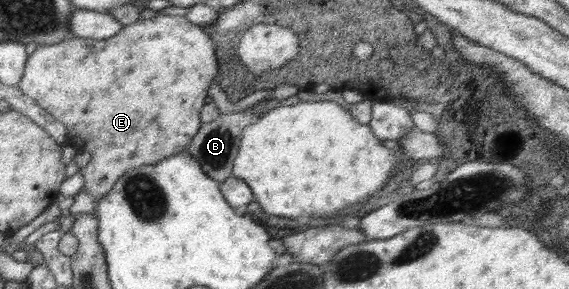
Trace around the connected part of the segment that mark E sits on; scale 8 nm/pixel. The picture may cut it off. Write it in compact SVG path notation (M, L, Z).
M157 16L152 19L137 21L135 24L126 25L118 35L112 36L106 40L93 40L90 38L77 38L64 40L60 44L39 46L36 50L27 56L24 76L18 81L17 87L26 96L33 98L44 110L47 110L58 122L64 124L72 144L80 150L86 150L86 138L88 138L88 152L91 153L91 159L83 172L83 188L88 194L94 197L98 202L104 198L114 187L117 180L128 171L132 171L140 166L146 166L161 162L162 159L169 158L170 155L180 154L192 142L192 138L204 124L201 119L201 108L206 106L206 100L210 100L210 88L214 84L220 84L218 76L221 73L222 56L218 56L217 42L206 34L202 29L202 24L193 24L185 16Z

